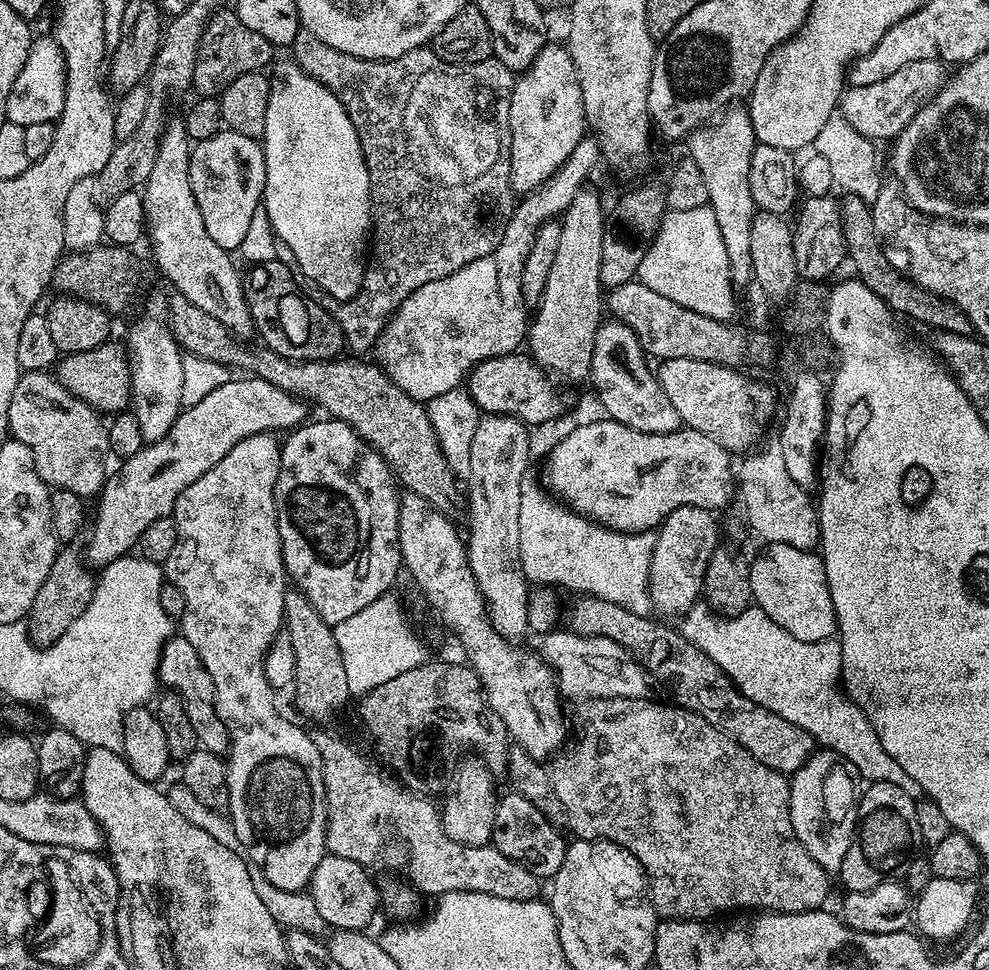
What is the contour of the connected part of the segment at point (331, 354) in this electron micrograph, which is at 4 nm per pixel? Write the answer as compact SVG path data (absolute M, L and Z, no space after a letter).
M280 258L267 260L251 265L247 269L249 272L243 273L244 297L255 331L258 336L260 332L266 347L291 360L331 360L339 357L346 341L337 317L335 320L314 297L307 296L300 289L297 273L283 263L287 264Z

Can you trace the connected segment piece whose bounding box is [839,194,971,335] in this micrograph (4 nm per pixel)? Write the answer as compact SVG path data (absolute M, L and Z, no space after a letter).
M848 194L843 198L845 200L841 199L839 206L840 220L844 224L845 253L849 263L852 262L855 277L860 279L868 289L874 291L874 294L878 294L895 315L901 317L904 315L920 324L932 327L935 331L969 335L971 324L962 310L948 299L943 299L940 295L918 286L915 280L902 270L901 273L884 254L881 237L877 236L874 230L871 207L862 198L854 195Z

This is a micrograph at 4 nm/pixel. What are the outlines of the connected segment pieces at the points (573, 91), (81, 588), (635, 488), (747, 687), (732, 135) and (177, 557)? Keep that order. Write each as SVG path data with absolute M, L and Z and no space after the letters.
M545 43L538 58L515 77L508 96L508 133L512 136L510 182L512 191L517 194L527 194L542 186L566 158L574 154L574 146L585 139L582 86L578 82L578 70L574 70L574 62L563 43Z
M72 546L61 547L54 558L54 566L50 566L50 574L46 574L46 582L42 582L38 595L34 597L34 606L28 611L28 635L40 646L53 644L62 638L62 634L66 634L66 630L70 630L70 626L74 626L74 621L82 615L82 610L90 606L95 589L96 576L85 557L81 553L79 556Z
M601 418L601 420L592 420L589 424L580 424L573 432L568 432L552 448L552 453L548 456L548 465L544 468L544 476L548 479L547 487L551 495L561 504L567 504L573 512L578 512L598 524L604 524L607 528L613 528L616 532L651 532L659 529L664 519L678 506L702 506L710 513L715 513L716 508L724 508L731 500L734 500L734 464L730 461L730 454L726 449L714 442L702 430L681 427L677 432L670 434L642 434L642 430L634 430L630 426L622 426L622 422Z
M704 602L693 604L692 609L684 613L678 628L687 640L694 642L698 650L705 652L735 682L736 689L743 696L758 702L758 706L766 706L766 710L786 718L786 722L802 726L802 730L809 732L825 749L836 752L857 773L860 771L862 775L868 776L869 781L894 782L894 786L906 790L906 794L910 794L914 801L919 801L924 796L922 786L918 786L918 782L914 782L914 778L910 778L910 774L906 774L906 770L902 770L902 766L898 766L898 762L894 762L894 758L886 754L882 742L878 742L878 734L874 734L874 726L870 726L864 711L844 691L840 674L842 650L839 639L831 638L813 644L802 642L794 638L793 634L788 634L757 606L749 606L742 614L725 618L716 615Z
M744 106L729 107L686 137L687 155L702 172L708 195L707 207L711 208L714 218L718 218L718 228L726 242L730 278L736 286L751 285L754 280L750 262L750 226L758 209L750 194L750 158L754 158L757 143L750 114Z
M271 432L254 434L250 438L242 438L218 466L210 466L198 482L190 482L182 494L178 494L176 505L172 511L172 521L176 523L178 530L178 542L174 542L174 550L170 553L170 558L163 564L164 575L167 583L178 586L182 590L182 598L186 598L186 610L178 621L179 631L194 646L198 658L202 658L202 666L206 666L206 674L210 674L210 682L214 682L214 702L216 703L216 713L228 731L228 750L226 753L226 786L228 787L228 807L226 816L231 820L234 833L238 842L241 843L247 859L258 869L259 875L266 877L278 890L290 892L303 892L312 883L312 875L322 862L326 854L326 822L328 821L328 807L324 801L324 783L322 782L322 758L318 754L318 746L314 746L311 735L307 731L303 732L292 720L287 720L282 713L276 709L277 693L267 680L266 662L268 651L272 644L278 639L284 624L284 595L290 591L290 581L287 572L284 571L284 555L280 545L280 535L278 534L278 522L276 521L276 499L274 490L278 482L278 470L280 469L281 441Z

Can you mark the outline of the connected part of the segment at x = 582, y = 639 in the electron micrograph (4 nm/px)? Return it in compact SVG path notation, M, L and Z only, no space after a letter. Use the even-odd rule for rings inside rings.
M571 630L560 631L545 632L539 637L538 654L551 666L552 673L556 675L556 686L561 697L580 696L579 698L597 700L598 698L638 698L647 693L650 680L641 668L639 659L618 642L601 636L580 636Z

